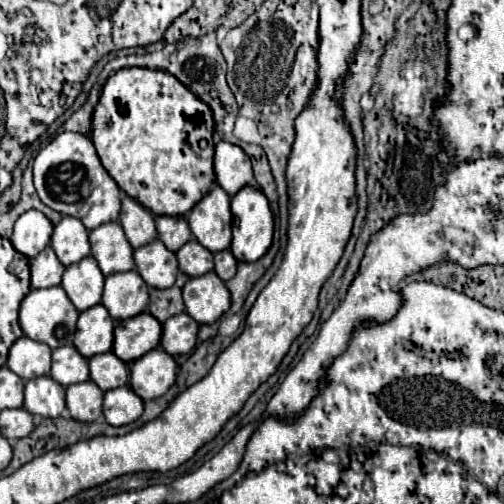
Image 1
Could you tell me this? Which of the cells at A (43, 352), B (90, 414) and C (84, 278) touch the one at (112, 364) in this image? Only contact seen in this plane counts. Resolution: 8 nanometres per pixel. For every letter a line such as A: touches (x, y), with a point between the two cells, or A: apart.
A: apart
B: touches (97, 385)
C: apart

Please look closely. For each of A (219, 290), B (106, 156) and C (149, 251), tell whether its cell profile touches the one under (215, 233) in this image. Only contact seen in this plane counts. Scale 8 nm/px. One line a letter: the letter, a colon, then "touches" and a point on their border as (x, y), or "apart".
A: apart
B: touches (199, 200)
C: apart

